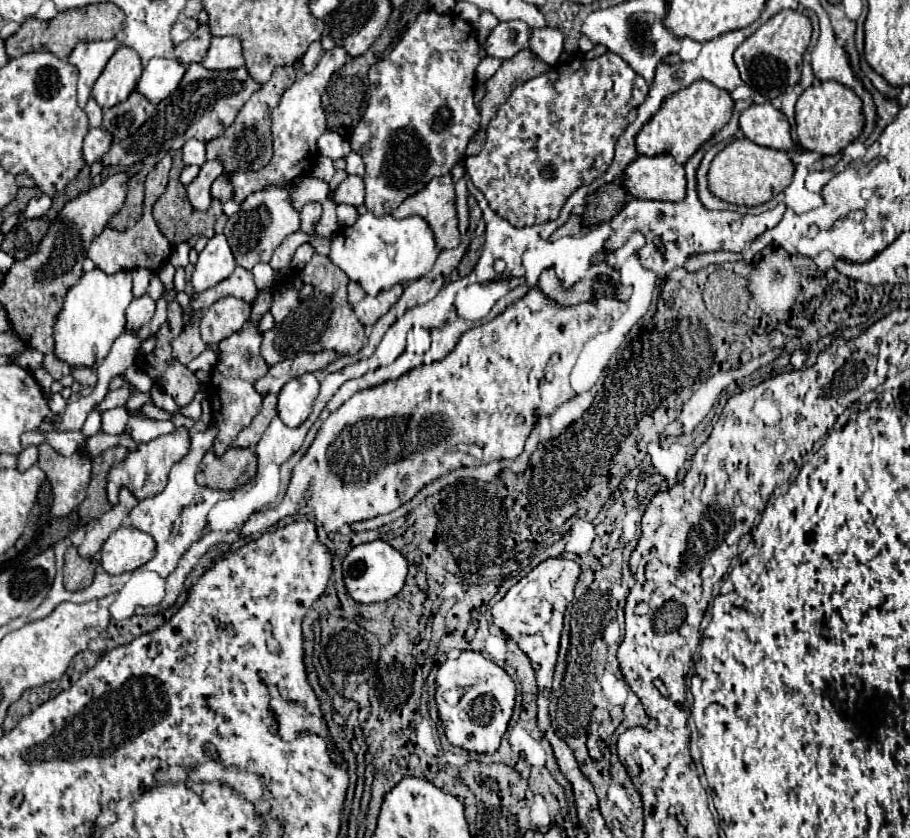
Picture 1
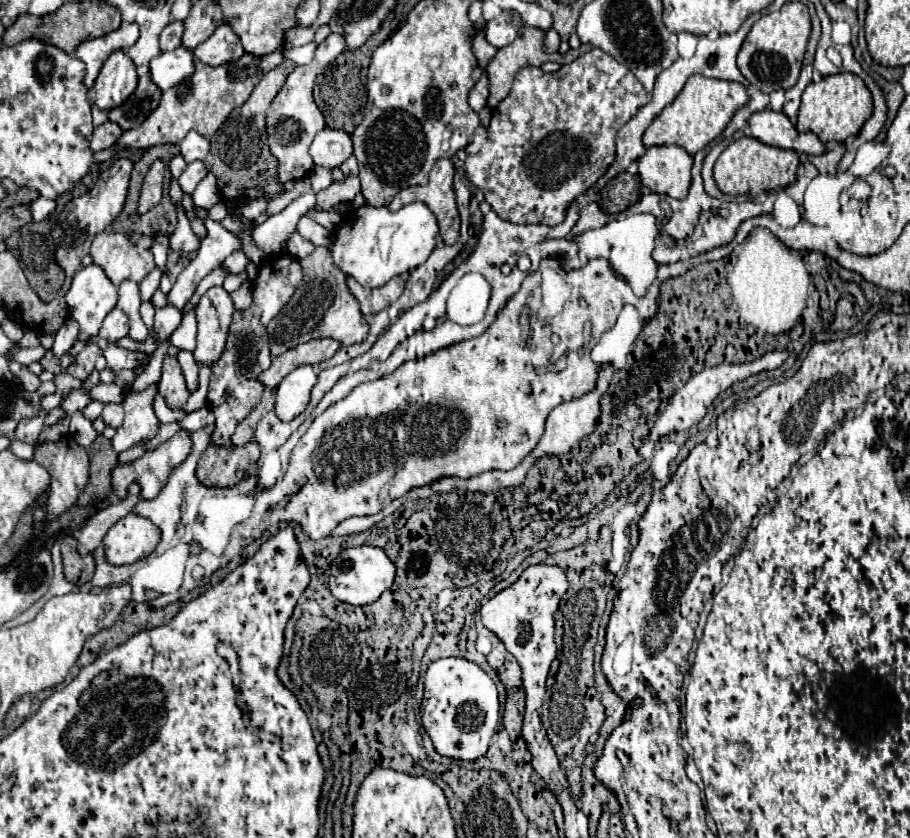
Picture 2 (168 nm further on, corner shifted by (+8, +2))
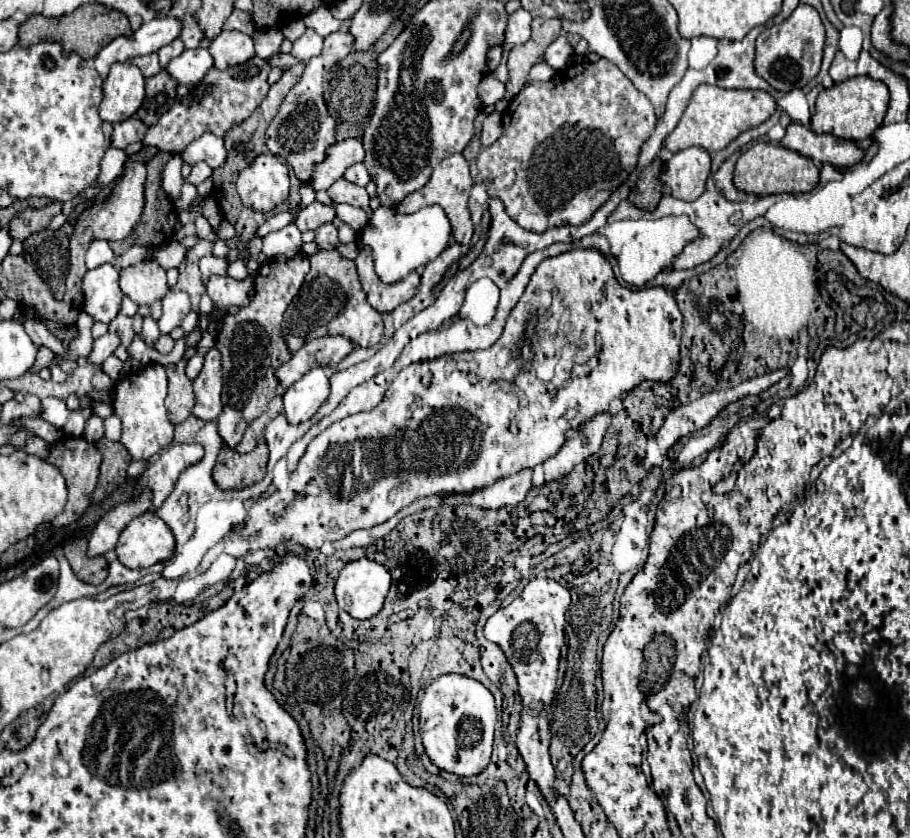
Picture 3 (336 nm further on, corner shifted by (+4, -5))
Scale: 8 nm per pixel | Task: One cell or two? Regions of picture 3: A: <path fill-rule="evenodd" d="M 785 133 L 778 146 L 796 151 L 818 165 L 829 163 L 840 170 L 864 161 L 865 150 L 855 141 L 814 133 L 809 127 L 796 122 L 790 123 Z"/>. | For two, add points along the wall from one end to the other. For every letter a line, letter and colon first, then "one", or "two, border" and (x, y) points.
A: one

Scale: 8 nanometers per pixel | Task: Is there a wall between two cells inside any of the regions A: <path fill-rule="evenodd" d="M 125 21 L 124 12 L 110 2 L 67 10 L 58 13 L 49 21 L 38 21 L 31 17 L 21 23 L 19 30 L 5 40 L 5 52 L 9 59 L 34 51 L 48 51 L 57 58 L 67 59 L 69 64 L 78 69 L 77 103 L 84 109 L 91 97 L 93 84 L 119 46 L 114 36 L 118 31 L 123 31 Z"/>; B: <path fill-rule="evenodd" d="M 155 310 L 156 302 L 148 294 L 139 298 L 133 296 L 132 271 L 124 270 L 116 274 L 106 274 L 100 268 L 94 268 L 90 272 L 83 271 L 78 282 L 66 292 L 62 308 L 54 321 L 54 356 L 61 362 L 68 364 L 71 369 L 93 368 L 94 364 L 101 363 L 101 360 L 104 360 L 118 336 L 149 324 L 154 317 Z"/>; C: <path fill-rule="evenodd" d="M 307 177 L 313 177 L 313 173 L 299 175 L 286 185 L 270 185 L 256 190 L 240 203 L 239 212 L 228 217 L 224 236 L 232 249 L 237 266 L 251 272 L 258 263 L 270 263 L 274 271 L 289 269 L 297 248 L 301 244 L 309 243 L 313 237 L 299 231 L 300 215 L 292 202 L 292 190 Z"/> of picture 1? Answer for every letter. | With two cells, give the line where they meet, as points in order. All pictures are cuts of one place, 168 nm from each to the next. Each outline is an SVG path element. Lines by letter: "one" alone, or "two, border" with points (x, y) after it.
A: two, border (113, 39), (80, 41), (71, 50), (67, 59)
B: two, border (134, 296), (125, 309), (125, 329), (127, 331)
C: two, border (298, 231), (291, 233), (271, 253), (270, 262)

